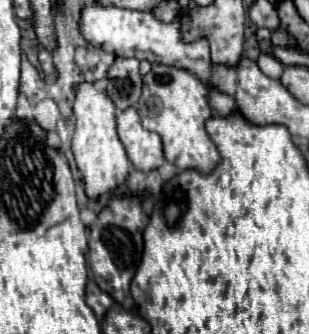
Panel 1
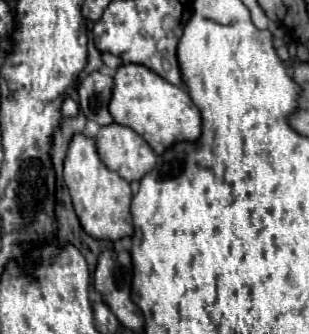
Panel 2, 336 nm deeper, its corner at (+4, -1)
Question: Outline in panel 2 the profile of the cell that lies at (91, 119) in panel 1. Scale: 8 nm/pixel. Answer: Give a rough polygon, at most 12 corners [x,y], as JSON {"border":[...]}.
{"border":[[73,135],[63,179],[95,239],[133,235],[131,187]]}

